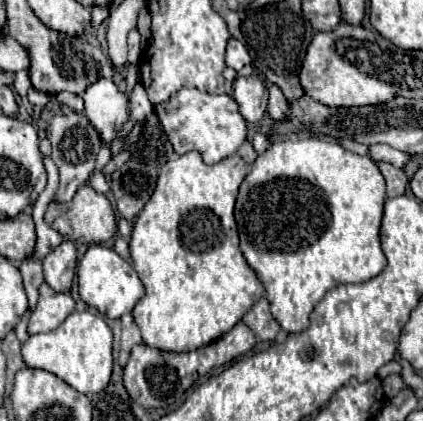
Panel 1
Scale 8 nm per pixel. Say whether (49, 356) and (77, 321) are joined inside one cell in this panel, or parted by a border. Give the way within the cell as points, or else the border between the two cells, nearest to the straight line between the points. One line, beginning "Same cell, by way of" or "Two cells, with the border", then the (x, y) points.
Same cell, by way of (74, 339)

